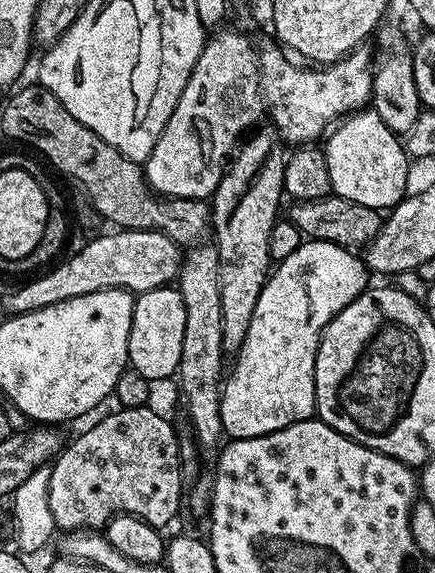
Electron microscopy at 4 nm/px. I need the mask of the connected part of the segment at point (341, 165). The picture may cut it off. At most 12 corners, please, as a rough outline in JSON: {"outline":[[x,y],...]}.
{"outline":[[376,110],[338,121],[324,142],[336,197],[388,211],[411,159]]}

